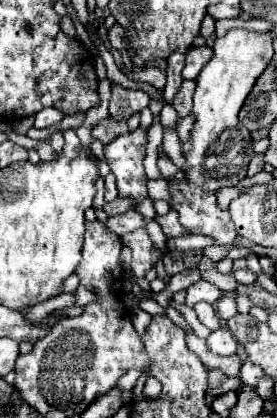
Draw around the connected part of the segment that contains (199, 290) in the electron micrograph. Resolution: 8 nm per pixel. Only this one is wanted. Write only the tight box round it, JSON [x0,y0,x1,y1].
[185,279,225,307]

